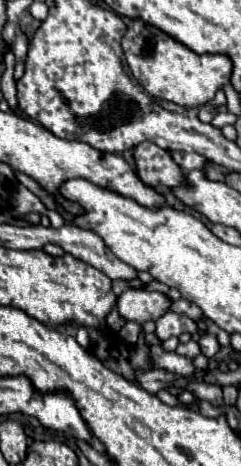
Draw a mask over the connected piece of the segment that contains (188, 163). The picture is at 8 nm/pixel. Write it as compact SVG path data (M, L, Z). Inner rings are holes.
M172 151L174 161L184 169L184 171L192 171L192 169L202 169L206 165L206 157L198 155L198 153L174 153ZM184 155L184 157L182 157Z

